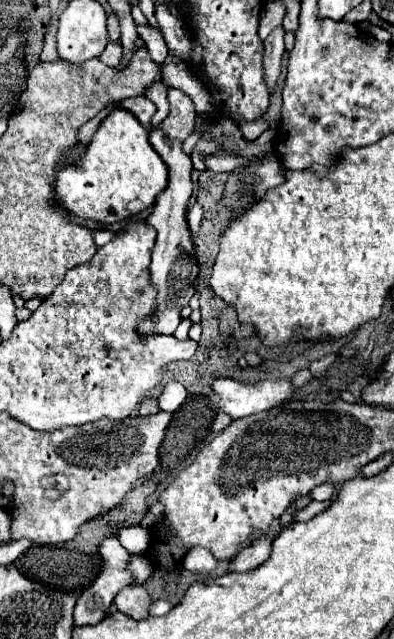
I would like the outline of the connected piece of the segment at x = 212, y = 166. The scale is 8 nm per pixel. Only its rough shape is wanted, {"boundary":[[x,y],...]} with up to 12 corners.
{"boundary":[[205,159],[206,169],[216,173],[237,169],[241,159]]}

